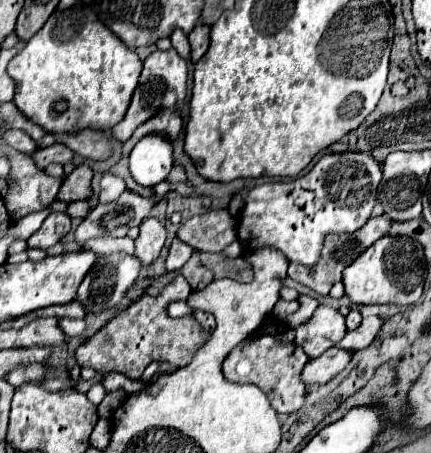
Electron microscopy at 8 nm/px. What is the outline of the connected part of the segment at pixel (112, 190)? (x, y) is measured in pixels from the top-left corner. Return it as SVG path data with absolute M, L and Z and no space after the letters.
M103 175L99 185L99 203L117 201L117 197L125 191L125 181L115 175Z

